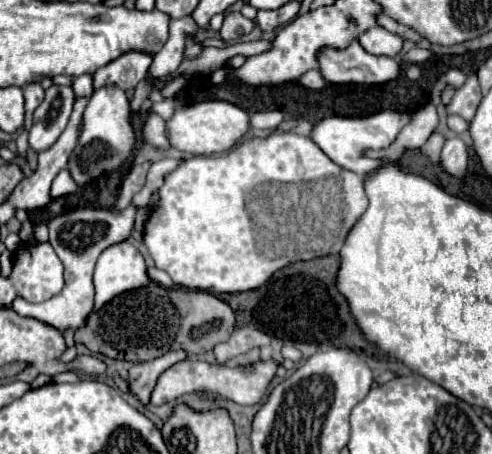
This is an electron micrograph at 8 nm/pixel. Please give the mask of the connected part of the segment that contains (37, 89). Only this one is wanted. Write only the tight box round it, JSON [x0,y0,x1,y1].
[24,83,44,123]

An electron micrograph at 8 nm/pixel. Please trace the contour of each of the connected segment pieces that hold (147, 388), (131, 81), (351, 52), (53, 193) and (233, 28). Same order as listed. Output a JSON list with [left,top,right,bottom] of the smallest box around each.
[[128,351,186,405],[94,51,152,91],[318,41,400,85],[50,169,76,199],[220,11,254,39]]

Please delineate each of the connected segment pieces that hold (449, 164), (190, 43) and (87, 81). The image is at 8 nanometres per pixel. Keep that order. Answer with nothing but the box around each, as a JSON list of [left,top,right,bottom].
[[442,137,468,179],[184,37,204,59],[72,75,92,97]]

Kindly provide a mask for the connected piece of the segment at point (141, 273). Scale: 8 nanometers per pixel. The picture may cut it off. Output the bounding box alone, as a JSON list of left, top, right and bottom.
[94,241,152,313]

